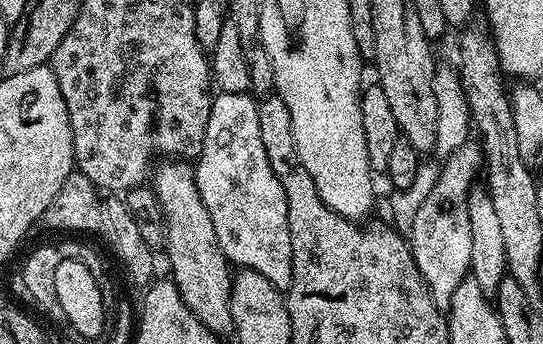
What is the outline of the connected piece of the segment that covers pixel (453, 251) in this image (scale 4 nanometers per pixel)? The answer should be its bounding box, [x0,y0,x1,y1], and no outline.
[407,140,483,308]

